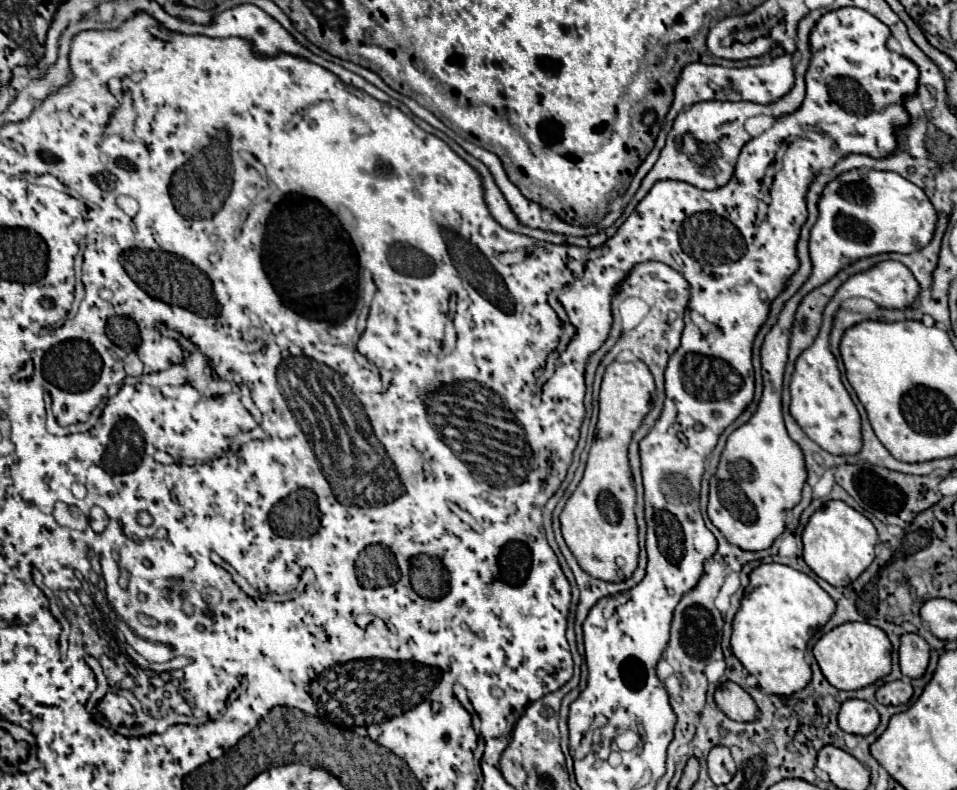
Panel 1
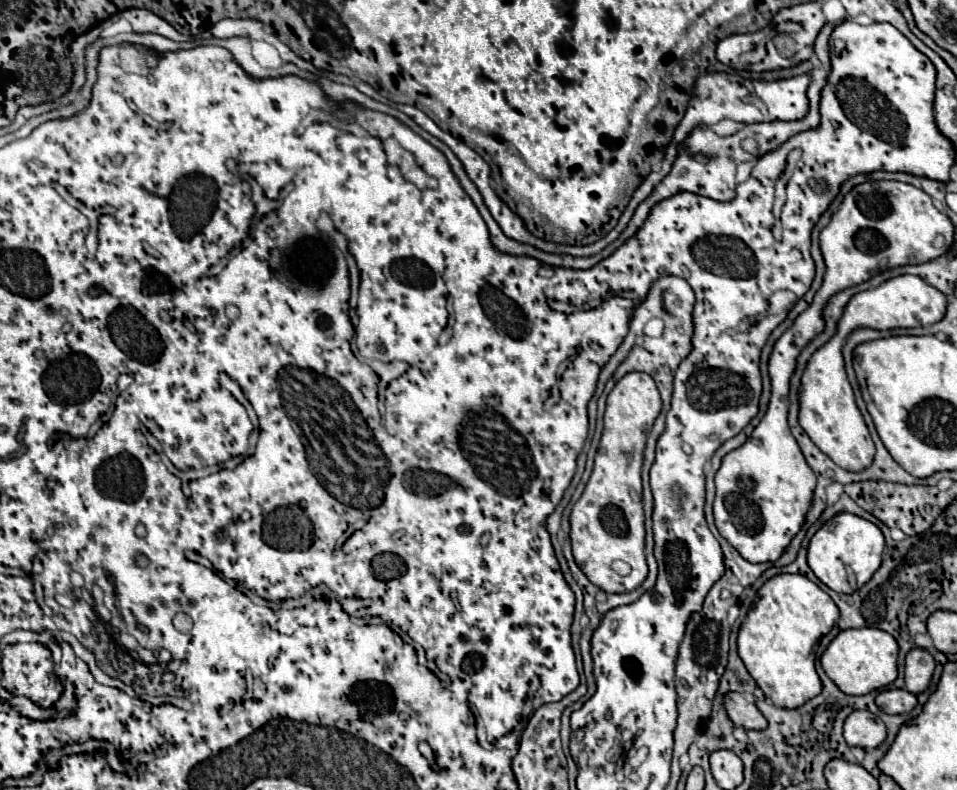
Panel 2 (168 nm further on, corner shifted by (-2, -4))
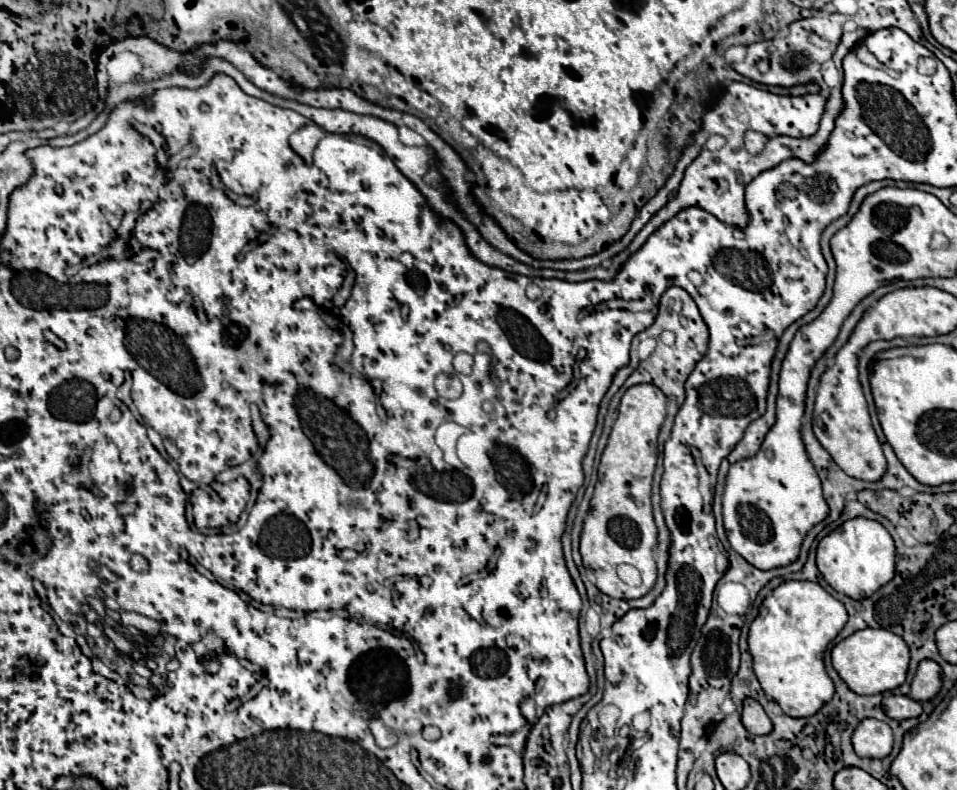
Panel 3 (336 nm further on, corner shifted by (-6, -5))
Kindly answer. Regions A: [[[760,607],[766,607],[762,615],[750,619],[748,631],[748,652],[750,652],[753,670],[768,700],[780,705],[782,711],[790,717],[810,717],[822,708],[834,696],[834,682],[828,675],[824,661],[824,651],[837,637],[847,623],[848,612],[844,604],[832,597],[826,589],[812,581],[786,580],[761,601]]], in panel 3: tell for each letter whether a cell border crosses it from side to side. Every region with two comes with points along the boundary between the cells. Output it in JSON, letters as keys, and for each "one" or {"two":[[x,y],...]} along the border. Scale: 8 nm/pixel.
{"A":"one"}

